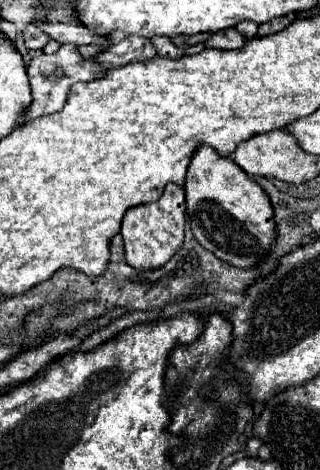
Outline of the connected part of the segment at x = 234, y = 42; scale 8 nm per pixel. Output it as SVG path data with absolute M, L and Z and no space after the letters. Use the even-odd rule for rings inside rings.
M225 28L225 32L211 34L211 38L205 42L205 46L217 48L217 50L235 50L235 48L243 48L245 42L247 42L245 36L239 36L239 32L235 28Z

